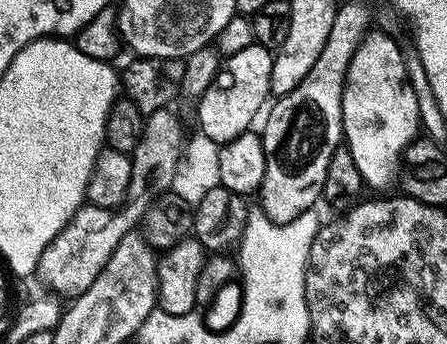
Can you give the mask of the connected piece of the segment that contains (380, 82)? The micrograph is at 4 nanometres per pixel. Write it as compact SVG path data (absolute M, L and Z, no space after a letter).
M376 28L368 29L359 42L357 52L353 52L353 60L349 60L349 72L343 85L343 137L351 149L353 164L357 164L357 172L361 172L368 187L390 184L395 169L398 166L400 169L406 146L415 140L420 130L417 99L407 83L400 49L389 35Z

